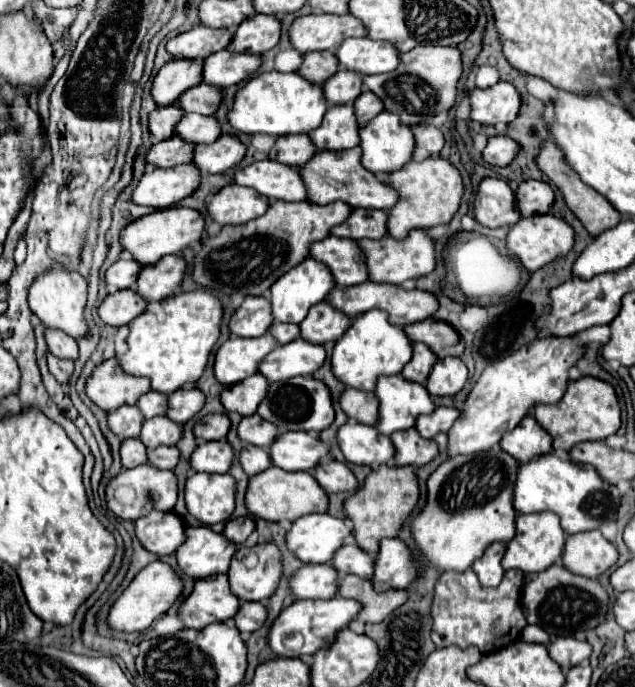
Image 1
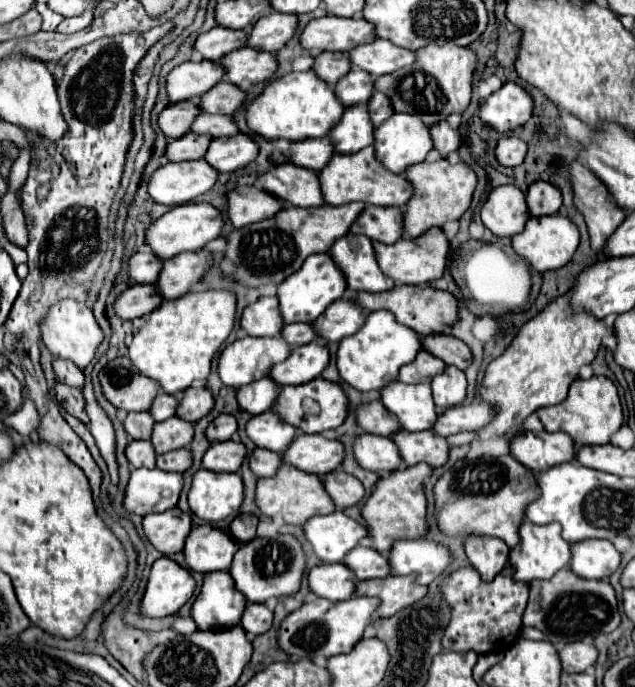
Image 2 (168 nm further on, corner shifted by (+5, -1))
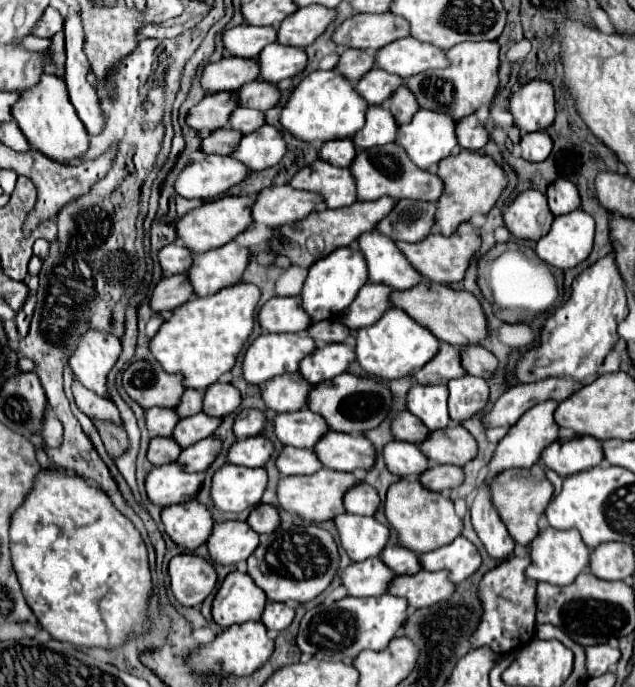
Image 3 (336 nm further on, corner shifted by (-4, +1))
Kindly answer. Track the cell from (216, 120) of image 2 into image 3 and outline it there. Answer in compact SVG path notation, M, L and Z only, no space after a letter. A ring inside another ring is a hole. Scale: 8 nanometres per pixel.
M239 107L233 111L231 119L229 119L229 127L241 131L243 135L253 133L255 129L259 129L265 123L265 113L263 111L255 111L255 109L245 109Z

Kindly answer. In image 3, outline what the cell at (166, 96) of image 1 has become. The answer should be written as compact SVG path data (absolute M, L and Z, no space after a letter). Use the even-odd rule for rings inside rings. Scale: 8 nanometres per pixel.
M223 57L217 63L205 67L201 85L209 93L217 91L237 91L245 83L257 79L259 65L257 59L243 59L243 57Z

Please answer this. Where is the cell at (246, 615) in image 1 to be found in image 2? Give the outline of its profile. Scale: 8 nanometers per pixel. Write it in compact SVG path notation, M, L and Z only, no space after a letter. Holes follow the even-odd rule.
M248 603L246 609L244 609L244 615L242 615L240 625L244 627L244 631L246 631L250 637L256 637L256 635L266 633L266 631L270 629L272 619L274 619L274 613L272 613L266 605Z

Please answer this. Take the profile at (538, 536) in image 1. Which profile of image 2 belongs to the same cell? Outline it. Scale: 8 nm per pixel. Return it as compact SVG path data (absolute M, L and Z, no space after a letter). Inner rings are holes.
M524 521L520 525L520 543L510 549L508 565L514 569L516 581L534 581L534 579L550 579L556 571L568 567L570 561L570 543L560 535L560 523L534 525Z

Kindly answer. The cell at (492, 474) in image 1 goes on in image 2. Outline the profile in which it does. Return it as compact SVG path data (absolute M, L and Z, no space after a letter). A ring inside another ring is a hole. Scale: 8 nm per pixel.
M512 455L480 457L474 461L456 461L434 485L434 517L438 529L448 537L498 537L508 547L518 543L518 527L524 509L538 495L530 469L520 465Z

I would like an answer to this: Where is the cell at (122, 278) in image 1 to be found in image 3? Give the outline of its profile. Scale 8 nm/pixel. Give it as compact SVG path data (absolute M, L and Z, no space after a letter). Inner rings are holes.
M175 241L159 251L159 263L165 275L185 273L185 269L189 269L193 263L193 251L187 249L181 241Z

